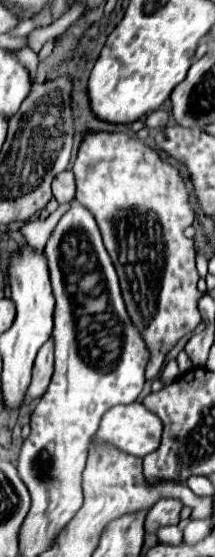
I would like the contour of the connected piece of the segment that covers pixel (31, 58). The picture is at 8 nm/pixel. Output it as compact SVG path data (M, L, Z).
M21 48L17 54L21 56L21 62L25 62L25 66L29 68L31 78L35 78L35 70L37 70L37 54L35 54L31 48Z

